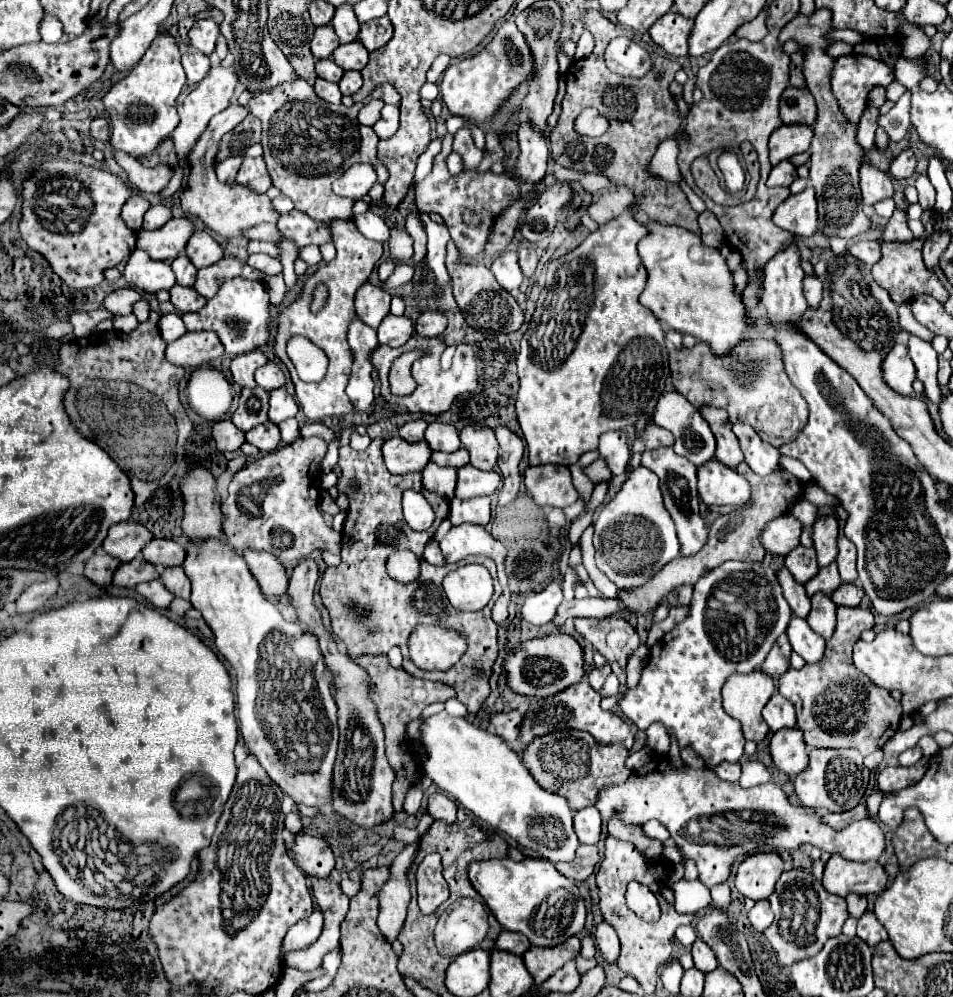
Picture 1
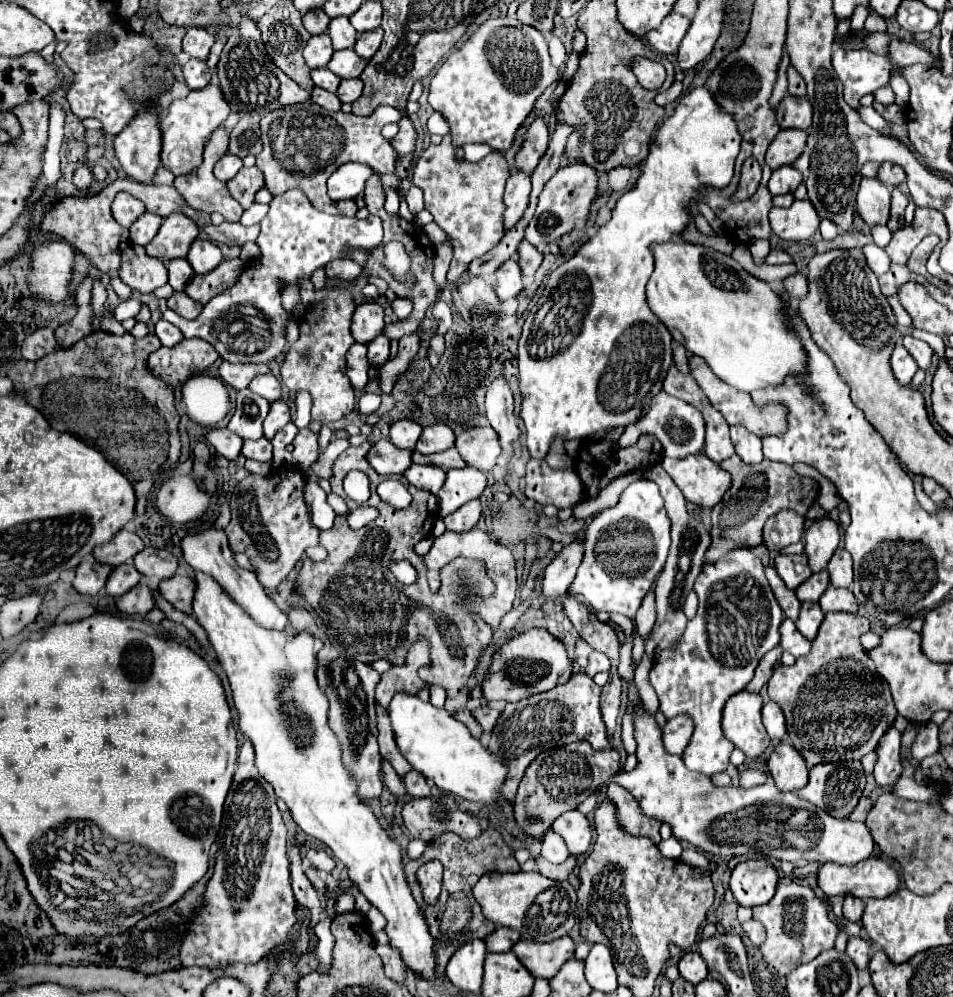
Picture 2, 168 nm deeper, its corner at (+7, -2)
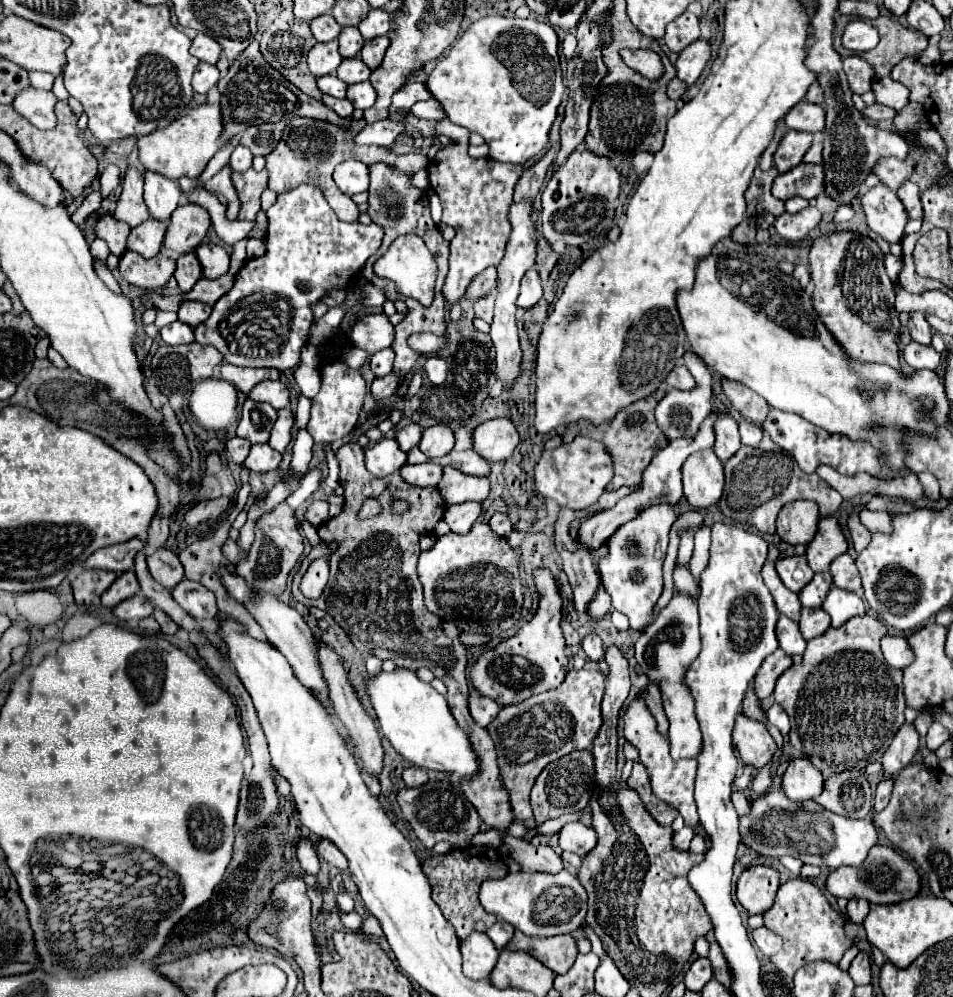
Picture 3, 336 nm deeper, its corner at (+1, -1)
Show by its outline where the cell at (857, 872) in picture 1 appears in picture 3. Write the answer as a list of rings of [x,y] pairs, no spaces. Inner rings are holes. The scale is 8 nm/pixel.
[[[878,843],[876,847],[872,847],[872,851],[868,853],[868,857],[862,865],[834,869],[828,875],[826,889],[834,897],[844,897],[844,899],[862,897],[872,905],[888,905],[888,903],[892,905],[892,903],[900,903],[904,899],[916,897],[920,893],[922,885],[920,885],[918,871],[914,869],[914,865],[906,857],[902,857],[894,847]]]

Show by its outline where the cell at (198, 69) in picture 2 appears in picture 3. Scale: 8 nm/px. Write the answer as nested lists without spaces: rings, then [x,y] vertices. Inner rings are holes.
[[[200,63],[194,73],[194,91],[206,95],[210,91],[210,87],[214,87],[218,83],[218,79],[220,79],[220,71],[216,65]]]

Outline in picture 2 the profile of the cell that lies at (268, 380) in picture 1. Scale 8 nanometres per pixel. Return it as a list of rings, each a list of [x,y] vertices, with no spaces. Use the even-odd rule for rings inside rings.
[[[270,372],[260,374],[260,376],[254,376],[248,388],[250,388],[254,394],[258,394],[258,396],[270,400],[270,402],[278,400],[280,394],[282,394],[282,384],[280,384],[280,380],[278,380],[274,374],[270,374]]]

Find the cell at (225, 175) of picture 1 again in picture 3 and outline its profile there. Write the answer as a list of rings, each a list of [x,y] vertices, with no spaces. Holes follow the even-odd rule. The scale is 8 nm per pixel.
[[[238,145],[238,147],[232,151],[230,167],[232,167],[232,171],[246,171],[246,169],[250,169],[250,167],[252,167],[252,153],[250,153],[250,149]]]

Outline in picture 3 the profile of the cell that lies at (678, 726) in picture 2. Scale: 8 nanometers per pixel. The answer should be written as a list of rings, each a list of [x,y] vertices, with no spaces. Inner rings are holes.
[[[674,591],[672,601],[660,611],[656,621],[648,627],[648,633],[642,633],[636,641],[636,659],[642,671],[650,681],[656,681],[662,693],[662,703],[666,717],[670,721],[670,753],[672,759],[694,759],[700,755],[702,735],[694,713],[694,697],[684,685],[684,673],[688,665],[700,653],[700,635],[698,635],[698,605],[692,597],[680,595]]]

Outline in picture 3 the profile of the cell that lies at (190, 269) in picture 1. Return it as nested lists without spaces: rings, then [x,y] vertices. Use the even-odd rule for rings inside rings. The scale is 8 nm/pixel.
[[[186,253],[176,259],[174,277],[182,291],[190,291],[194,287],[194,283],[202,277],[202,267],[200,267],[196,253]]]

